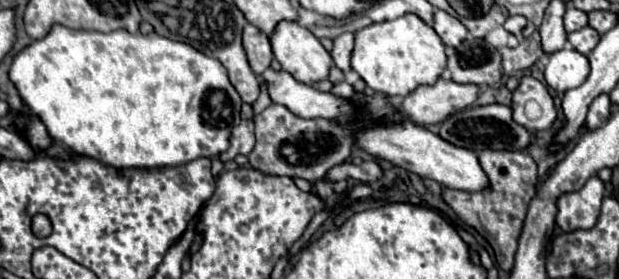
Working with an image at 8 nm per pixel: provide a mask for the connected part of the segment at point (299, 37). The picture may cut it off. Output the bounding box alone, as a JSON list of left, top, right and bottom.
[271,22,333,84]

